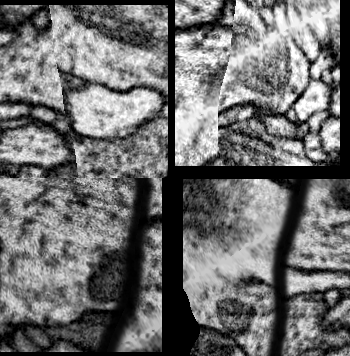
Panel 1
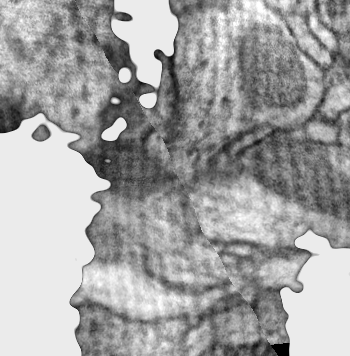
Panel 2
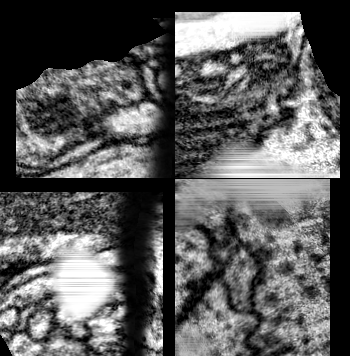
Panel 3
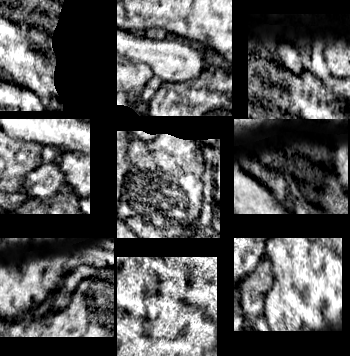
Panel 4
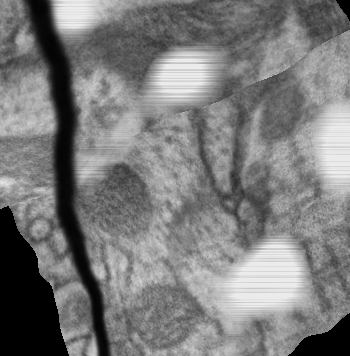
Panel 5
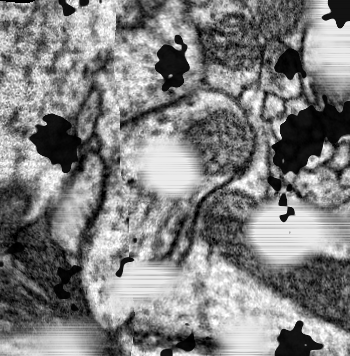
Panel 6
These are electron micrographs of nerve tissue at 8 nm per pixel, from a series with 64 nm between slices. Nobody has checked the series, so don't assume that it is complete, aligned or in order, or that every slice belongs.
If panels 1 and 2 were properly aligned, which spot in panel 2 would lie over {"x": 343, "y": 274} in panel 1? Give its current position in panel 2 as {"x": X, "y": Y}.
{"x": 204, "y": 288}

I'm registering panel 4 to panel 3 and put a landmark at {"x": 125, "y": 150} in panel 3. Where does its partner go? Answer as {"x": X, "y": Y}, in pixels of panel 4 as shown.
{"x": 224, "y": 42}

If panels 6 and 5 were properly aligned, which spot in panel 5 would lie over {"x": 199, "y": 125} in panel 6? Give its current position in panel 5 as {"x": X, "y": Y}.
{"x": 139, "y": 205}

